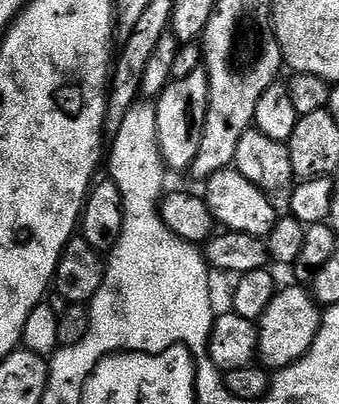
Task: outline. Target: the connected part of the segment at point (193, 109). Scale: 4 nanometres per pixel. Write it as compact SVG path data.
M198 68L191 74L175 77L170 85L158 95L158 147L163 163L169 169L189 169L200 152L202 133L206 127L206 114L210 110L210 76Z

